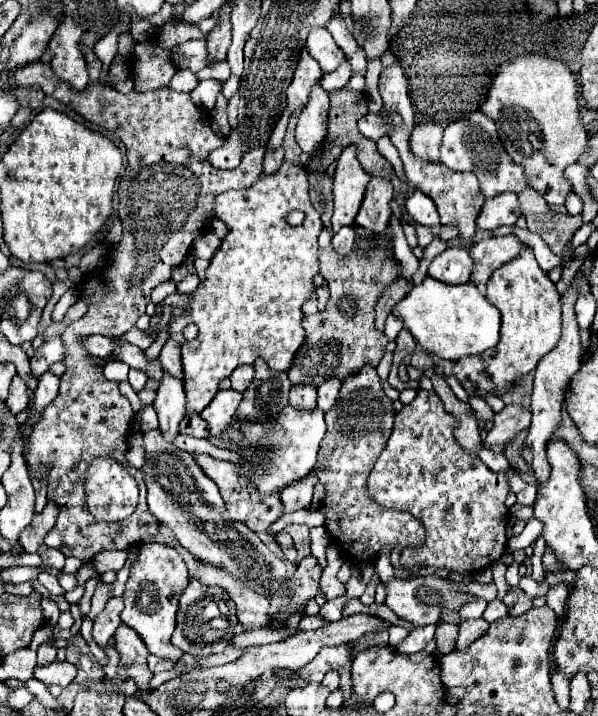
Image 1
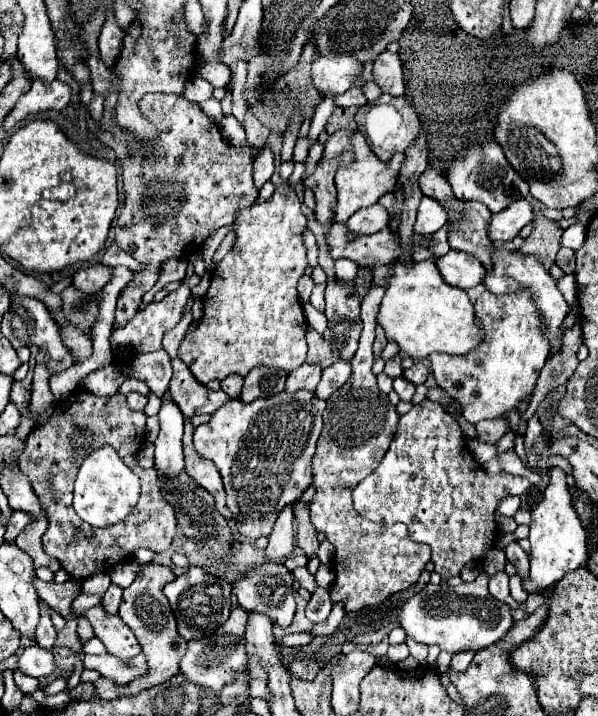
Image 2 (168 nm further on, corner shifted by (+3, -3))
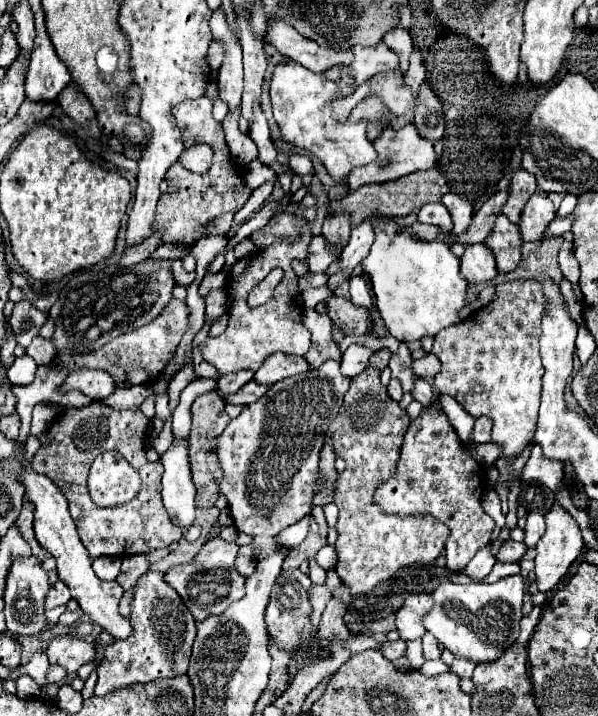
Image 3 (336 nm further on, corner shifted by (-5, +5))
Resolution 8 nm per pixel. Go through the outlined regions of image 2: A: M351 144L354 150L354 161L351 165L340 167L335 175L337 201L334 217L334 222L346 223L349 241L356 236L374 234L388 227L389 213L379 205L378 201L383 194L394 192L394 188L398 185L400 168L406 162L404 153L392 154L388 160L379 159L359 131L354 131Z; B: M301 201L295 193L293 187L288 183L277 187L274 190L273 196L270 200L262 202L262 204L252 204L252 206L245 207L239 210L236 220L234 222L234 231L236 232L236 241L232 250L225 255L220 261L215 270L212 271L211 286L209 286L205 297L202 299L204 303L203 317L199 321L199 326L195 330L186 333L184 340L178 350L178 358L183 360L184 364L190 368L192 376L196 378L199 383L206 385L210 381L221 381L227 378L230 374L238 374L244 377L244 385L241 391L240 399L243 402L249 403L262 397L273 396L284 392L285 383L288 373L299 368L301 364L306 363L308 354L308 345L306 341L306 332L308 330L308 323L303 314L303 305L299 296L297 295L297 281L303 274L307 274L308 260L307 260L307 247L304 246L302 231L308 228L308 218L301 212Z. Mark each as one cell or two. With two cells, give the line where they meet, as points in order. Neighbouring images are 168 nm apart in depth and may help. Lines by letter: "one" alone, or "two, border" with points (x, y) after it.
A: two, border (377, 203), (360, 207), (346, 220), (346, 223)
B: two, border (287, 373), (281, 368), (255, 366), (244, 377)

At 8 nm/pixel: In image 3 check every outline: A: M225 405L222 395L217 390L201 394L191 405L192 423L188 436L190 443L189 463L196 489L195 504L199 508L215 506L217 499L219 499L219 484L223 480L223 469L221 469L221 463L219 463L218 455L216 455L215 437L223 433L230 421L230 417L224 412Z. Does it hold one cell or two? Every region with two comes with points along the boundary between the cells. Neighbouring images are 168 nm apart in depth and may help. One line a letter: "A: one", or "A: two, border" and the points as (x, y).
A: one

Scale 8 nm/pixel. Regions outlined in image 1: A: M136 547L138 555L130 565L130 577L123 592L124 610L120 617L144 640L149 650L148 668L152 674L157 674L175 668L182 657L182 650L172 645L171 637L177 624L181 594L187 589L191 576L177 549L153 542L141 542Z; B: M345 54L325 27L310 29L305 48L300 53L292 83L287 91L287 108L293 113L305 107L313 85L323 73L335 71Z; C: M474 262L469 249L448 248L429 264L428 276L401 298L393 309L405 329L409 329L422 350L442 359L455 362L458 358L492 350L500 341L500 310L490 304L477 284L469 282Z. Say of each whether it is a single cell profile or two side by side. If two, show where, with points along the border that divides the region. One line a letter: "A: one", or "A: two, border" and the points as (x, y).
A: two, border (149, 654), (155, 654), (176, 661)
B: two, border (305, 47), (306, 51), (323, 72)
C: two, border (428, 276), (449, 284), (468, 282)

